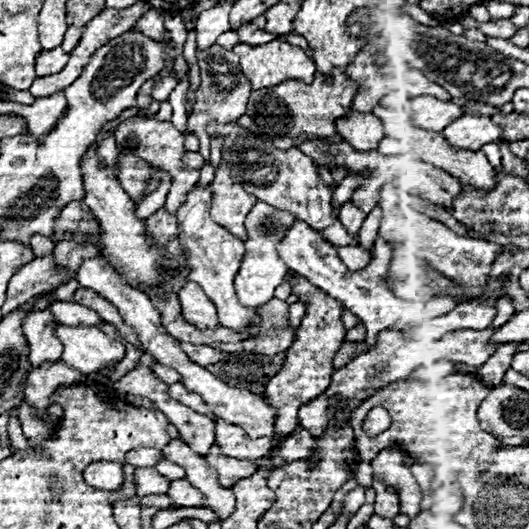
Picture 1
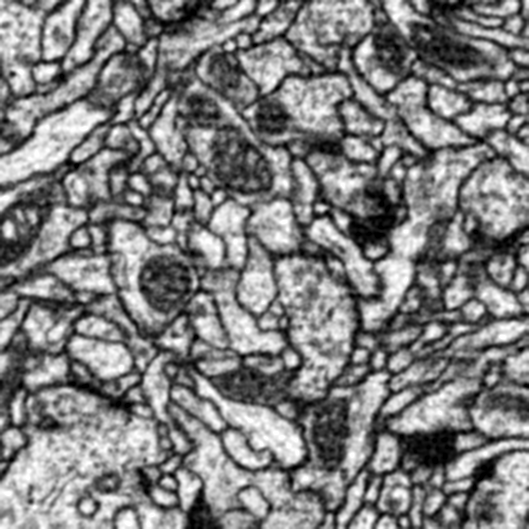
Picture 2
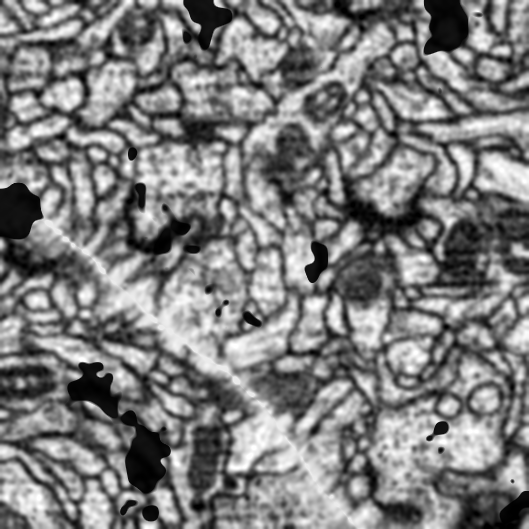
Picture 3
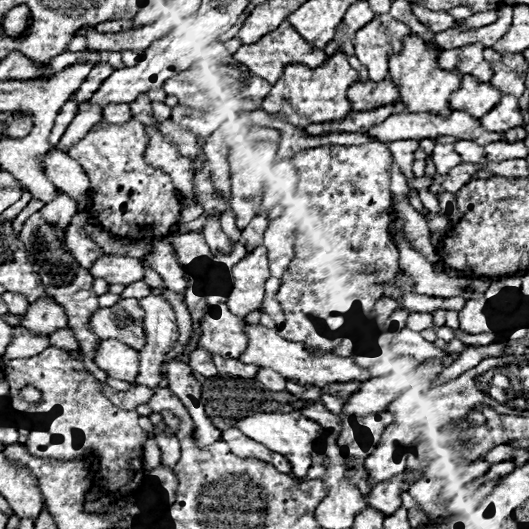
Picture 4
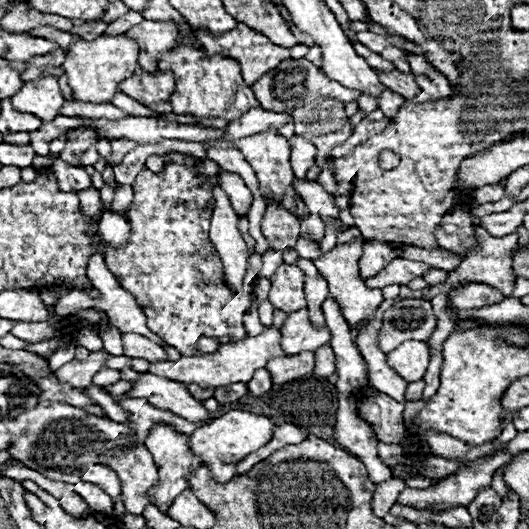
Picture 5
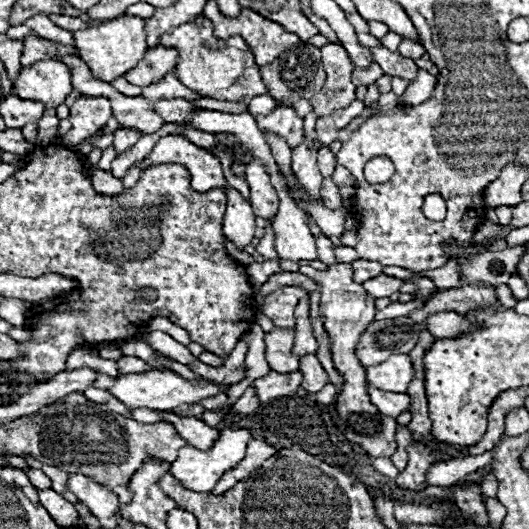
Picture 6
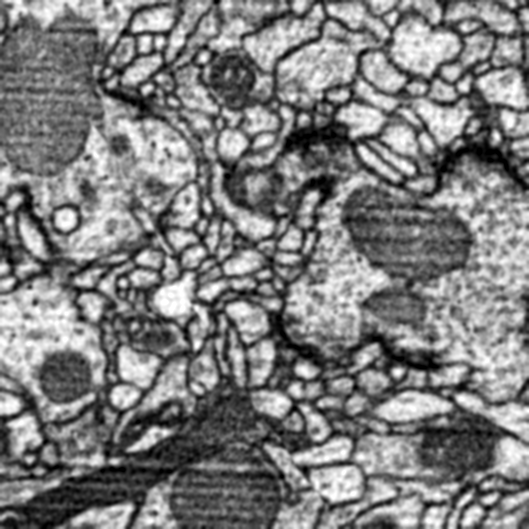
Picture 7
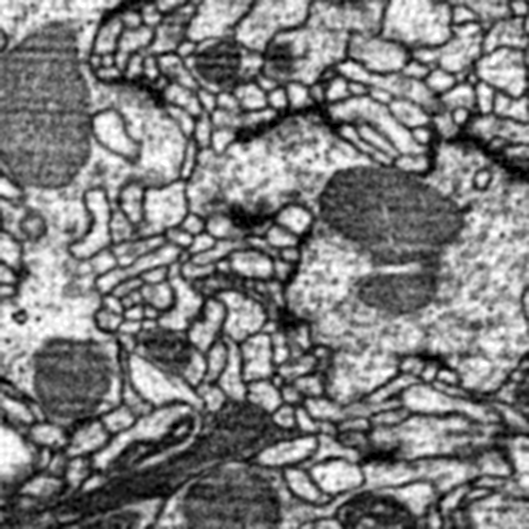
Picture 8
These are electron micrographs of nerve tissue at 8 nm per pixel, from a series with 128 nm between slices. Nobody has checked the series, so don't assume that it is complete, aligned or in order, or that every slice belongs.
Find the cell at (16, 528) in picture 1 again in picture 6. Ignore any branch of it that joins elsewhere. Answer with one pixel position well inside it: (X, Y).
(464, 375)

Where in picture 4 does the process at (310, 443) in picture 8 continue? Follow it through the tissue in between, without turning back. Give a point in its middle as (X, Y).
(375, 395)

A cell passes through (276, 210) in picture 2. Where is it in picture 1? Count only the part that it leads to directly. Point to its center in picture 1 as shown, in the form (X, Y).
(303, 251)

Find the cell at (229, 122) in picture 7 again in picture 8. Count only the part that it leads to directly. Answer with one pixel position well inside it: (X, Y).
(226, 101)

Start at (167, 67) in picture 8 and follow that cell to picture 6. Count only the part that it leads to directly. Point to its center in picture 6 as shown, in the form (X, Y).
(339, 92)

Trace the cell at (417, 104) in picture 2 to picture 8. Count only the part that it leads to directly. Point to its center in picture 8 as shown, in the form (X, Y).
(410, 18)

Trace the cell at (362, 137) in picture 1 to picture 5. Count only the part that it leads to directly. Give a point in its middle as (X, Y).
(146, 88)

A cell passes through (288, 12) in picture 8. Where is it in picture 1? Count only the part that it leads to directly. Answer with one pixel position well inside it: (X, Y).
(267, 65)

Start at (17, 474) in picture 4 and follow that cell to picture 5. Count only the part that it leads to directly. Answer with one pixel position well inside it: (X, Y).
(498, 484)

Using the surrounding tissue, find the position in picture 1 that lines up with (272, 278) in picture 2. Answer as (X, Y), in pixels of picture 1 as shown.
(271, 269)

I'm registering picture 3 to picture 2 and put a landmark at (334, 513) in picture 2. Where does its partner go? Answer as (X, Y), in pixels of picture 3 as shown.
(199, 517)

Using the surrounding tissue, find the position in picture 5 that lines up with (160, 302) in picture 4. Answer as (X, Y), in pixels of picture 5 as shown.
(374, 298)

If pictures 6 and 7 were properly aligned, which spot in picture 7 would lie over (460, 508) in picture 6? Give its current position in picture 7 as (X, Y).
(61, 496)

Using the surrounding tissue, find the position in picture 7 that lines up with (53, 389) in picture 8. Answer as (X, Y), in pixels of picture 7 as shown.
(46, 377)

